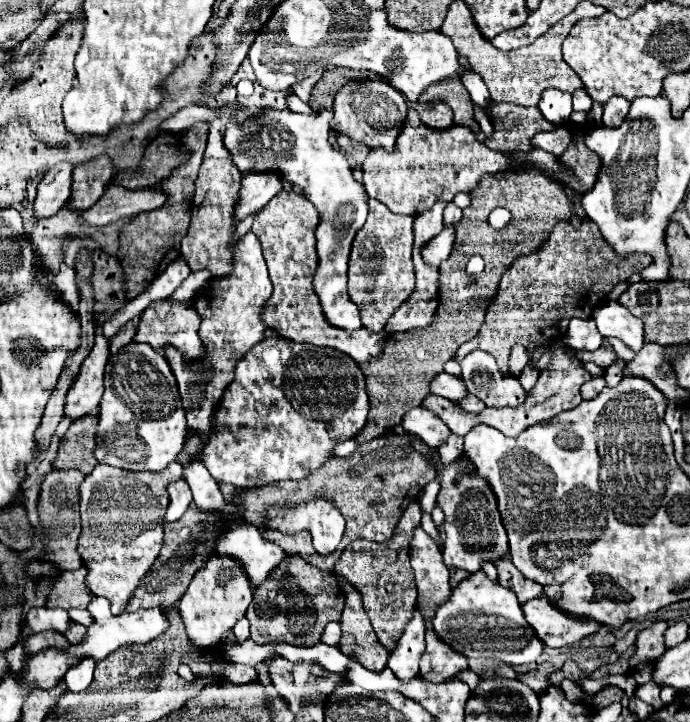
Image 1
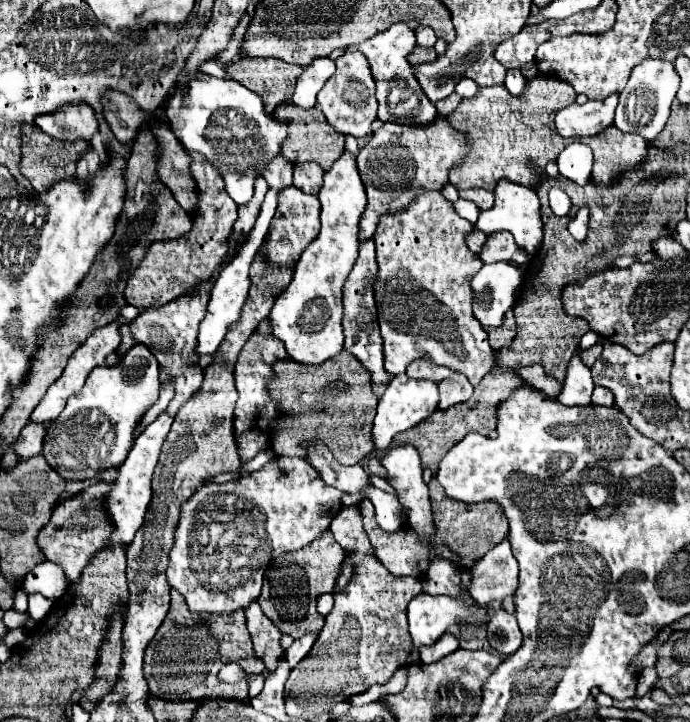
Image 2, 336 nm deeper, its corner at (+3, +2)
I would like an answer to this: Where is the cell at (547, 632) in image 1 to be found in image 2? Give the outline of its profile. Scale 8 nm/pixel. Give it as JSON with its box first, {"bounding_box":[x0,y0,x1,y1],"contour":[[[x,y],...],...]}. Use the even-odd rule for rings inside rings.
{"bounding_box":[487,609,521,655],"contour":[[[499,609],[493,613],[489,625],[487,625],[487,639],[493,649],[497,649],[503,655],[515,653],[521,643],[521,629],[517,627],[517,617],[505,609]]]}

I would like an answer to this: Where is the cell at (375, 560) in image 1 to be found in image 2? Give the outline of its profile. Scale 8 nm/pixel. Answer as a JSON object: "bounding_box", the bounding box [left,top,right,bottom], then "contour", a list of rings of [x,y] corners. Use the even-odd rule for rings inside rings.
{"bounding_box":[331,507,375,555],"contour":[[[343,507],[331,521],[331,533],[335,535],[335,541],[343,547],[345,553],[363,553],[363,555],[375,555],[373,545],[369,543],[367,533],[363,531],[361,513],[353,507]]]}

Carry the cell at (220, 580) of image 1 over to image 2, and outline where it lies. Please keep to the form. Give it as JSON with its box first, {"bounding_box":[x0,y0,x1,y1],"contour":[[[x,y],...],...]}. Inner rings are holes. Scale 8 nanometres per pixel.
{"bounding_box":[167,457,345,615],"contour":[[[277,457],[275,461],[269,461],[267,465],[263,465],[259,471],[253,471],[253,473],[241,477],[239,481],[229,481],[229,483],[221,483],[221,485],[219,483],[207,483],[207,485],[203,485],[201,489],[197,489],[197,495],[193,495],[183,505],[181,521],[179,521],[177,533],[175,533],[175,545],[173,545],[171,555],[169,555],[169,569],[167,569],[169,585],[173,589],[177,589],[185,597],[185,601],[187,601],[187,605],[189,605],[189,609],[193,613],[219,613],[219,615],[223,615],[223,613],[233,613],[235,609],[247,609],[259,597],[259,593],[261,593],[261,583],[263,583],[263,573],[265,573],[267,561],[271,557],[275,557],[277,551],[287,551],[287,549],[293,549],[295,551],[295,549],[301,549],[301,547],[309,545],[317,537],[321,537],[329,529],[333,515],[343,507],[343,503],[341,503],[341,497],[343,495],[345,493],[341,489],[335,489],[335,487],[327,485],[319,477],[317,469],[311,467],[307,461],[303,461],[299,457]]]}

